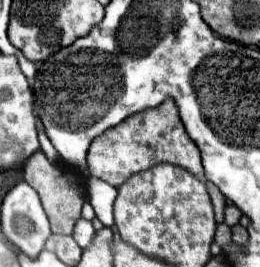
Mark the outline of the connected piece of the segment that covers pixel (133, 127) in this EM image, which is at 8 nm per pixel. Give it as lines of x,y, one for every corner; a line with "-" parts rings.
164,101
162,105
154,107
154,109
146,109
140,111
138,115
132,115
128,119
124,119
120,125
104,131
102,135
98,135
90,149
88,149
88,171
92,177
98,177
114,187
120,187
126,179
130,179
130,175
146,171
154,165
160,163
170,163
170,165
178,165
184,167
188,173
192,173
194,177
198,177
202,183
206,183
208,193
212,197
214,203
214,211
216,211
216,219
222,221
224,217
224,207
226,207
226,199
224,195
218,191
216,185
212,185
206,177
204,177
204,169
202,169
202,159
200,159
200,151
196,147
196,143
190,141
190,137
186,135
182,121
178,117
178,109
174,105
174,101

